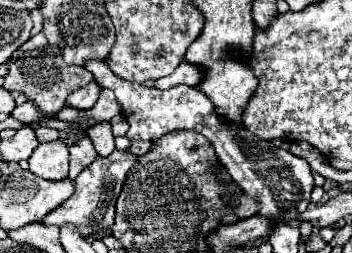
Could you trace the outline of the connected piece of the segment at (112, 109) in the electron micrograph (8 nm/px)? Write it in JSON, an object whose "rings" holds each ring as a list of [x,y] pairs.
{"rings":[[[101,90],[101,96],[99,96],[97,104],[91,110],[69,110],[69,108],[63,108],[57,114],[57,118],[59,120],[77,120],[79,124],[83,124],[83,122],[111,120],[117,114],[121,114],[121,106],[117,104],[115,94],[111,90]]]}

